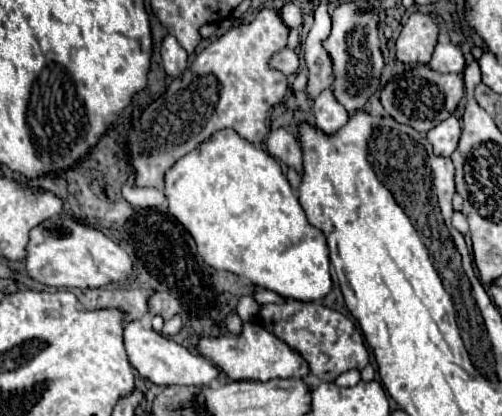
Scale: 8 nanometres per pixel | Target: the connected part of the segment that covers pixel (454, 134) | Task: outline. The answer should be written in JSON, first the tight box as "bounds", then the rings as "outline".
{"bounds":[427,115,461,157],"outline":[[[455,115],[441,121],[437,127],[429,129],[427,139],[433,145],[433,153],[449,157],[457,149],[459,133],[461,133],[461,123],[459,123],[459,119]]]}

